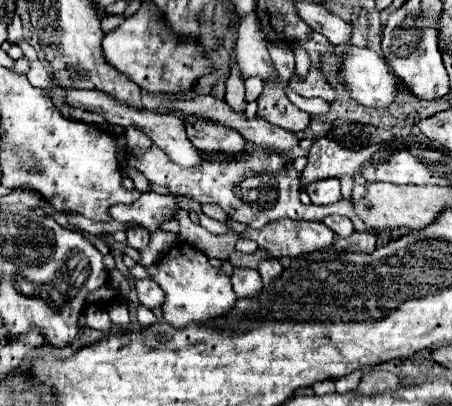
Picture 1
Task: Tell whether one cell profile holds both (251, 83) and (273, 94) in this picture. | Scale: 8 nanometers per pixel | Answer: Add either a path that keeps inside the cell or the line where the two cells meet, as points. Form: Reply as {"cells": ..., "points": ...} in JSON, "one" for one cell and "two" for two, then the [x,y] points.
{"cells":"two","points":[[258,100],[258,98],[260,98],[260,96],[262,95],[262,92],[264,91],[265,83]]}

